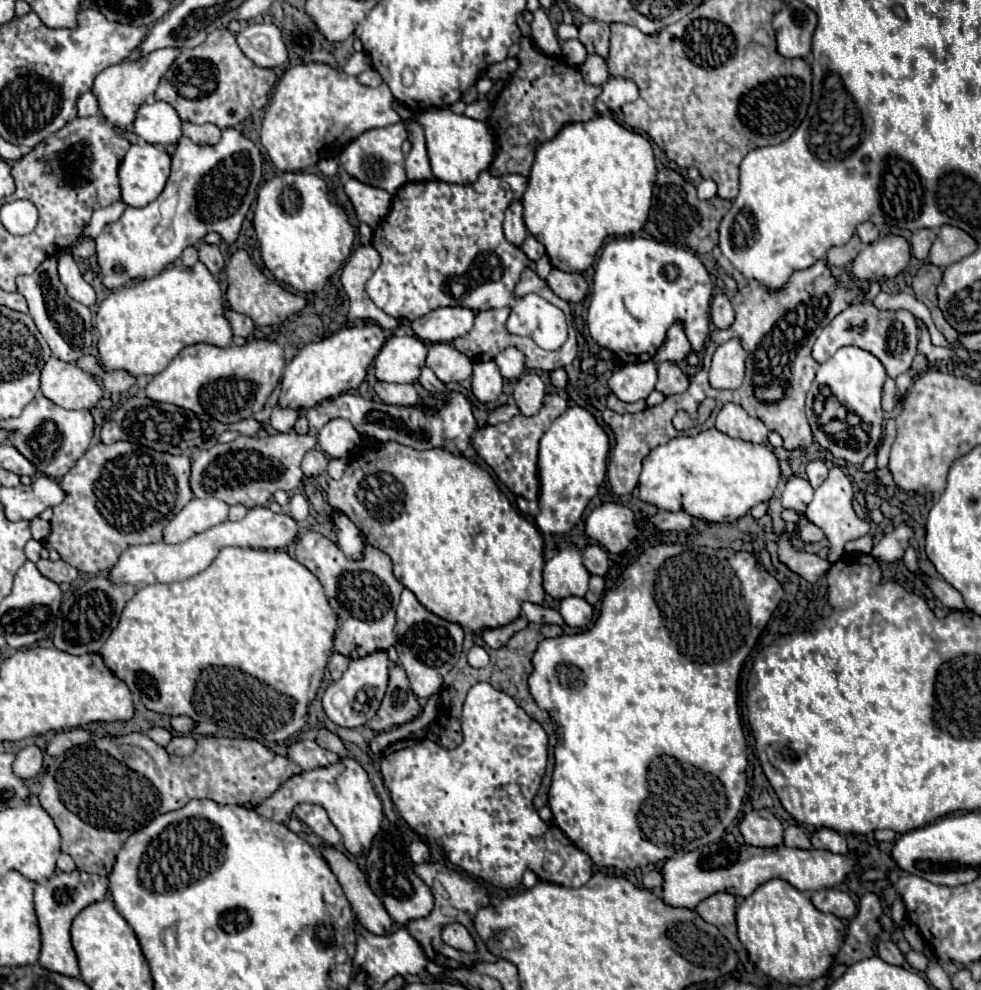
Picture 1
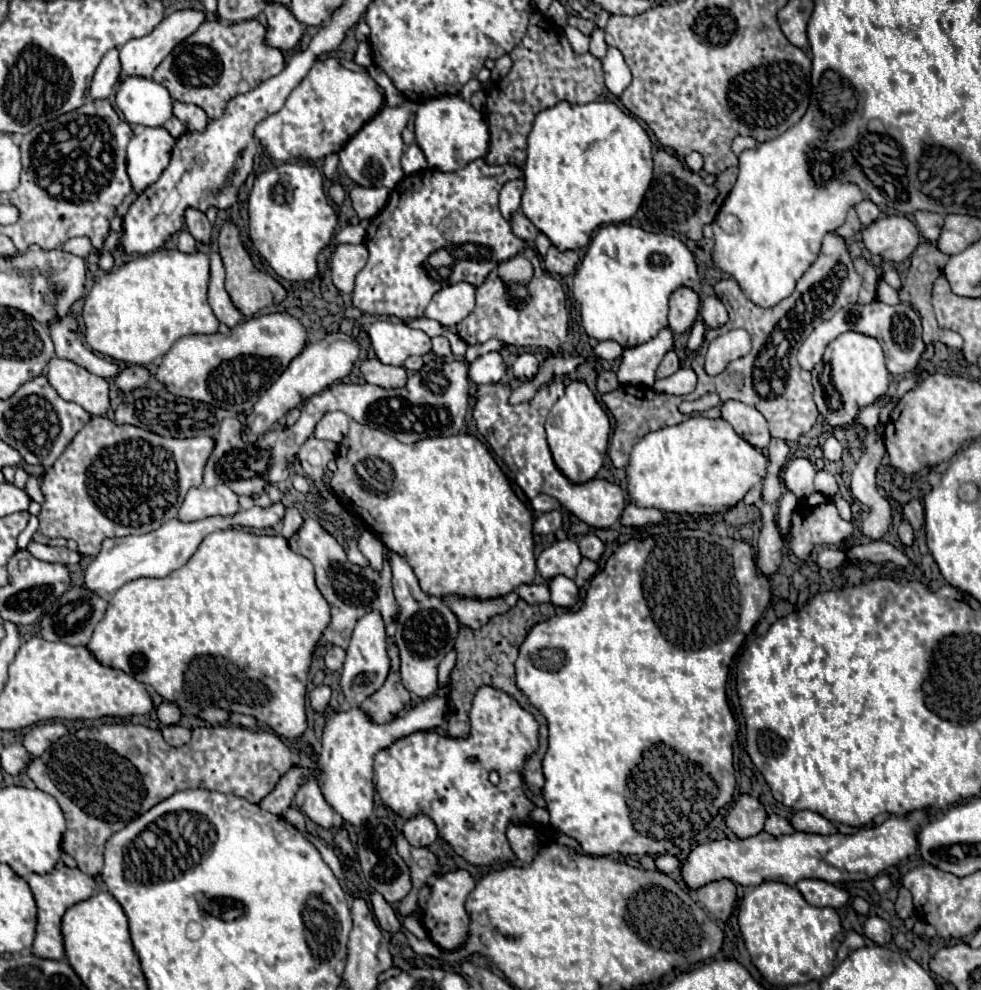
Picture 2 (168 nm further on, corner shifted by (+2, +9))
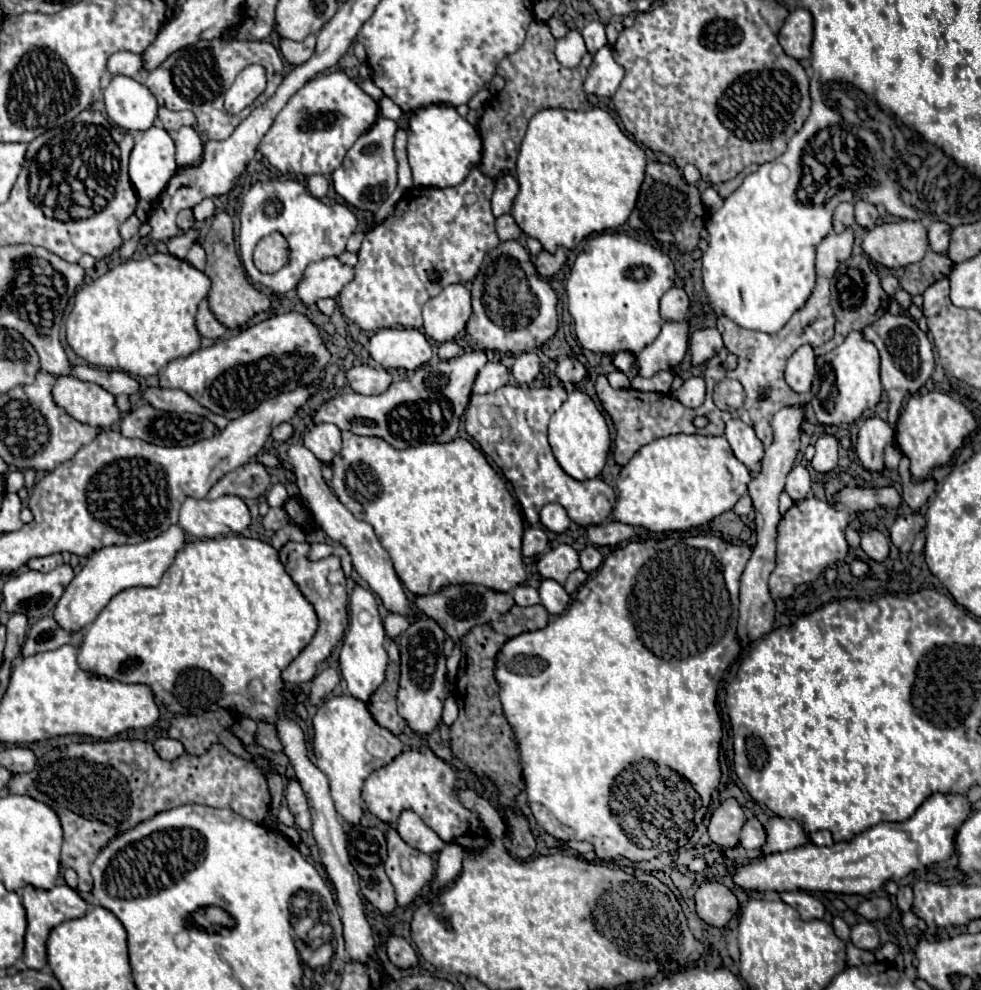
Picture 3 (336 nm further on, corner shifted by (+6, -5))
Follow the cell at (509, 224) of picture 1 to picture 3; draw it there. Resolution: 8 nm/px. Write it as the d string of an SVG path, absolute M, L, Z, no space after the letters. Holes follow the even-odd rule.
M500 176L496 180L496 190L492 196L492 214L496 218L508 214L512 210L514 198L518 196L518 182L514 176Z

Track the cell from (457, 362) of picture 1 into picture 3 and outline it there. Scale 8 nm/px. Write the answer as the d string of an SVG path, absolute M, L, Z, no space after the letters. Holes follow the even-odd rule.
M444 342L438 346L438 358L440 360L452 360L454 356L458 356L460 348L454 342Z

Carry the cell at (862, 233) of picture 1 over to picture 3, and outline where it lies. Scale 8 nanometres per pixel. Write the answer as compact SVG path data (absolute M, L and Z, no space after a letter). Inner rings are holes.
M856 202L854 206L854 212L856 212L856 224L870 230L872 226L876 226L876 220L878 220L878 210L876 206L868 204L868 202Z

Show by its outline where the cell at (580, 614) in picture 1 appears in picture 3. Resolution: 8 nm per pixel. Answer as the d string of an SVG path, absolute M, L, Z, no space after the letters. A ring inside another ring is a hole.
M542 580L538 592L542 598L542 606L548 610L548 614L554 614L554 616L562 614L570 602L570 596L566 594L566 590L554 580Z

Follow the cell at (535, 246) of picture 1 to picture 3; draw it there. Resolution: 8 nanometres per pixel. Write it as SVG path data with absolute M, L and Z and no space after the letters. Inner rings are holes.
M504 214L504 216L500 216L496 220L496 232L498 232L498 236L500 236L502 242L506 242L506 240L518 240L520 234L522 234L522 230L514 222L512 214Z

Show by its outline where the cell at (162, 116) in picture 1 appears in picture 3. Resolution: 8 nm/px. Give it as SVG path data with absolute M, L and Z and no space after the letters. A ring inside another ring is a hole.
M114 76L104 90L106 114L128 132L148 130L158 118L154 94L128 76Z

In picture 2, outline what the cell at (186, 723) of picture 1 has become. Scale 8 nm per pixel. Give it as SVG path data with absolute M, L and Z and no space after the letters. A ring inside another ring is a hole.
M212 706L212 708L206 708L204 712L200 712L198 714L198 718L202 718L202 720L206 720L208 724L228 724L228 718L230 718L230 714L226 712L226 710L222 710L222 708L216 708L216 706Z

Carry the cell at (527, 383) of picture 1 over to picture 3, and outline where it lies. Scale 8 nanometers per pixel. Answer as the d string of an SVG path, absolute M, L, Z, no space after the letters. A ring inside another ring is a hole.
M524 352L516 356L512 366L512 376L516 378L518 384L532 384L538 372L540 372L540 360L534 352Z

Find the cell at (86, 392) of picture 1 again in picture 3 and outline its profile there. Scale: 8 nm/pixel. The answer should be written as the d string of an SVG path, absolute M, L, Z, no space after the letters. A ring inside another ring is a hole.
M58 376L52 396L72 418L94 428L108 428L120 420L120 412L114 406L114 396L110 392L74 376Z

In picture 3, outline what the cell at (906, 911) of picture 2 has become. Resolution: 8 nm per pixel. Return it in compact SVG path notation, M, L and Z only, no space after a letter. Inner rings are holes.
M902 886L896 894L896 906L900 910L900 914L906 914L912 906L912 888L910 886Z

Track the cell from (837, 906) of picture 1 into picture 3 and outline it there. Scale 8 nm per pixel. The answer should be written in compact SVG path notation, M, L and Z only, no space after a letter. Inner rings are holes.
M782 892L780 898L782 898L786 904L790 904L796 912L798 912L798 908L800 908L800 916L802 916L804 920L824 918L824 914L826 914L824 904L822 904L816 896L812 896L812 894L808 894L808 892Z

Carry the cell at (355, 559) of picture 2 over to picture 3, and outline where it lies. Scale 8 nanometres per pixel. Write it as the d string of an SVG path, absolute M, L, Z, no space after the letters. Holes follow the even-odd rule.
M354 584L350 596L350 626L346 632L346 640L340 650L340 672L348 684L348 694L360 702L368 702L368 698L378 690L384 682L388 654L384 650L384 626L378 614L378 602L374 594L360 584Z

